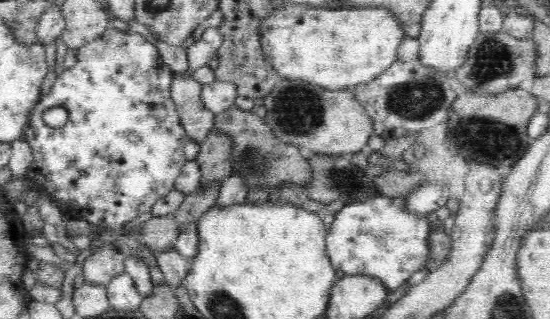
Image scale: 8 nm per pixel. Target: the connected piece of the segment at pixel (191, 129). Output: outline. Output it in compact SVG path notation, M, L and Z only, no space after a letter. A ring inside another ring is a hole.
M188 70L173 73L171 98L187 139L202 143L215 127L215 113L204 107L200 97L203 85Z

